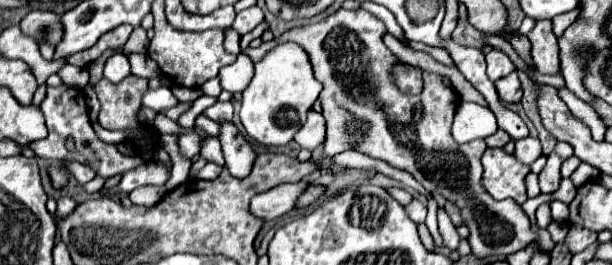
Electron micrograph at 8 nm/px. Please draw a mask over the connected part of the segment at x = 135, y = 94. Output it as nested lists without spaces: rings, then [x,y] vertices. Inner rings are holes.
[[[128,75],[120,83],[113,84],[106,79],[94,86],[100,99],[100,115],[98,123],[104,129],[128,129],[140,127],[136,113],[142,107],[142,93],[148,89],[148,81]]]

